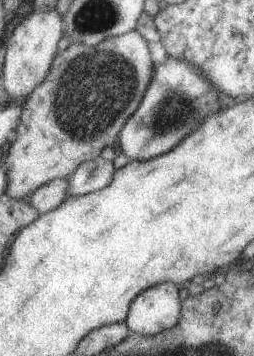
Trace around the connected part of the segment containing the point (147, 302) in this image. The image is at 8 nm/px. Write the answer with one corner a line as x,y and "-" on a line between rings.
167,281
142,292
131,305
128,319
126,320
129,330
142,335
158,335
163,331
176,327
181,320
180,292
181,286

